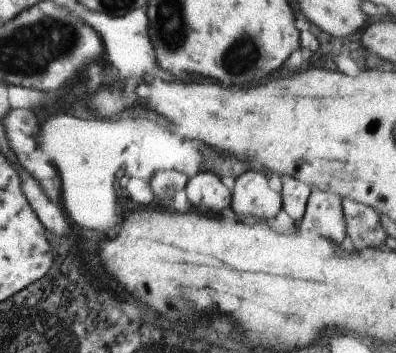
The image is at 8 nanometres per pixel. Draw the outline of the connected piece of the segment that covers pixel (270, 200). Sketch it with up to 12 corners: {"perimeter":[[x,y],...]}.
{"perimeter":[[264,173],[235,179],[232,209],[240,217],[270,219],[281,194]]}

